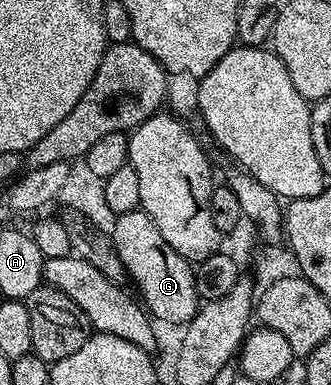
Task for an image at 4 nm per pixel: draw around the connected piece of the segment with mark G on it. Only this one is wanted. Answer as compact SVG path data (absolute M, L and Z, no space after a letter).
M141 207L120 213L114 218L115 226L109 229L111 241L125 267L128 278L139 288L138 296L148 313L156 322L168 321L182 326L199 312L200 299L195 286L195 271L192 262L187 261L157 231L157 223Z

